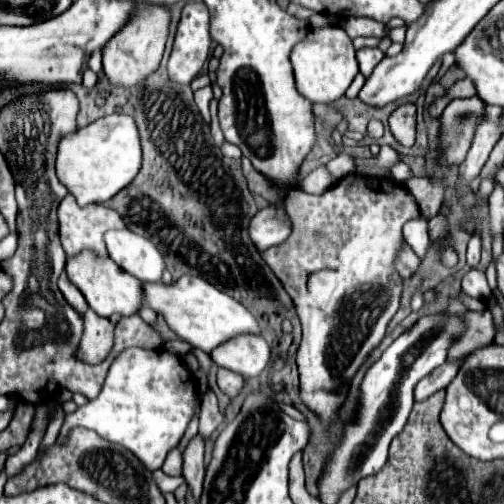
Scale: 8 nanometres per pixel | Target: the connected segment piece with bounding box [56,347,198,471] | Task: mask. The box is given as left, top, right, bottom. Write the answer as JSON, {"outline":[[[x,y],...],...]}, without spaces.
{"outline":[[[124,349],[108,369],[100,395],[64,417],[56,445],[66,445],[74,427],[96,431],[102,439],[120,443],[148,469],[160,469],[166,455],[180,443],[198,409],[196,377],[182,359],[166,349]]]}

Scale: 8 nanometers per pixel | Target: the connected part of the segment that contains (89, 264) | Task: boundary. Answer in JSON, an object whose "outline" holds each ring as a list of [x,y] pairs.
{"outline":[[[86,251],[84,255],[78,255],[76,259],[66,261],[66,273],[72,279],[72,283],[80,287],[88,305],[100,317],[110,317],[114,313],[122,317],[130,317],[130,315],[136,315],[144,305],[144,285],[136,277],[122,271],[112,259],[96,259],[96,255]]]}

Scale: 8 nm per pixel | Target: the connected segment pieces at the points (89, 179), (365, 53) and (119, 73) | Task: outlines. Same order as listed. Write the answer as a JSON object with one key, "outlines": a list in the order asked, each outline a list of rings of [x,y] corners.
{"outlines":[[[[108,115],[60,141],[56,173],[80,205],[104,203],[128,187],[142,167],[142,145],[132,115]]],[[[366,47],[366,49],[356,51],[356,57],[358,57],[358,63],[360,63],[360,73],[362,73],[364,77],[368,77],[368,75],[374,71],[374,67],[382,61],[384,53],[382,53],[380,49],[370,49],[370,47]]],[[[152,3],[152,7],[146,13],[140,11],[140,15],[136,15],[136,19],[132,19],[132,23],[128,23],[128,27],[124,27],[120,35],[116,35],[116,39],[108,41],[108,47],[104,47],[102,51],[102,63],[108,81],[120,87],[136,87],[148,75],[152,75],[162,61],[164,43],[168,37],[168,23],[170,23],[168,7]]]]}

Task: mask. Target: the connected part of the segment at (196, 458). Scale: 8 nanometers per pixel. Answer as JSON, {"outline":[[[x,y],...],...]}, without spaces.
{"outline":[[[196,435],[188,449],[184,451],[184,479],[188,481],[188,487],[196,499],[196,503],[200,501],[202,495],[202,485],[204,485],[204,475],[206,475],[206,467],[204,467],[204,441],[200,439],[200,435]]]}

